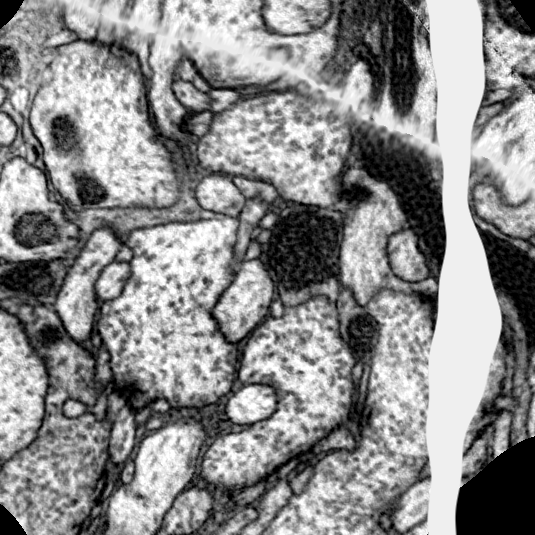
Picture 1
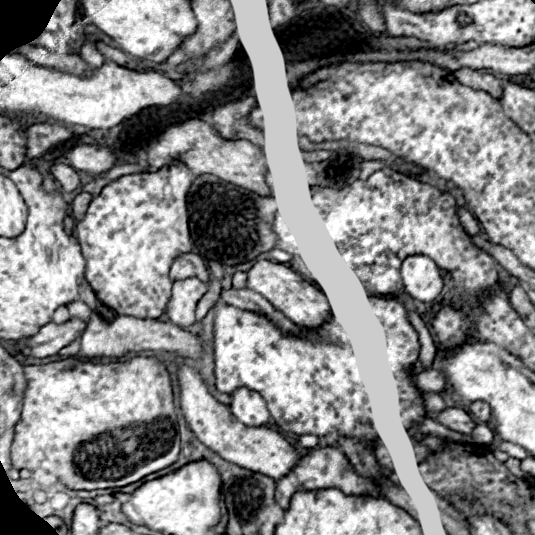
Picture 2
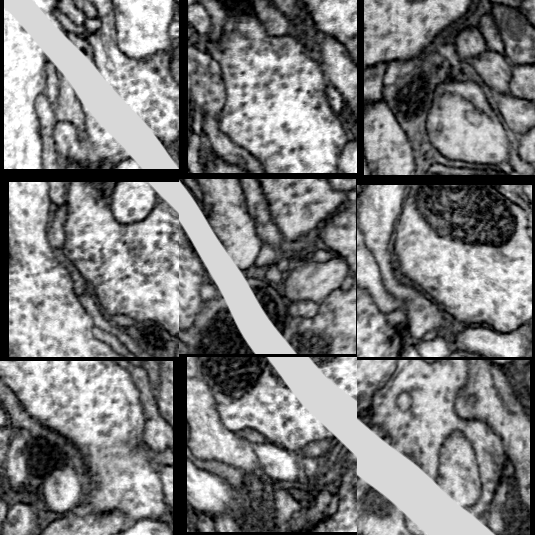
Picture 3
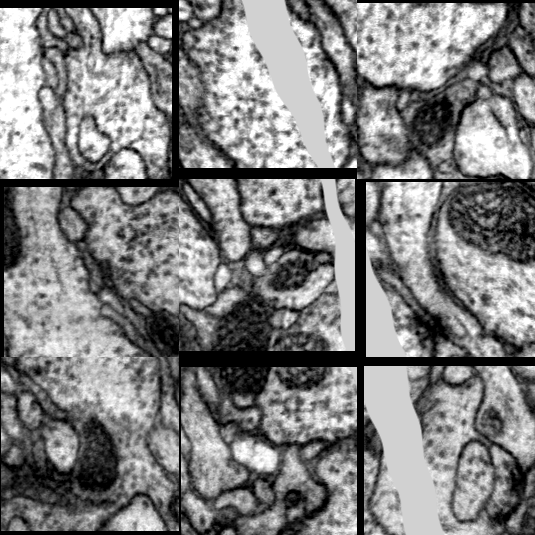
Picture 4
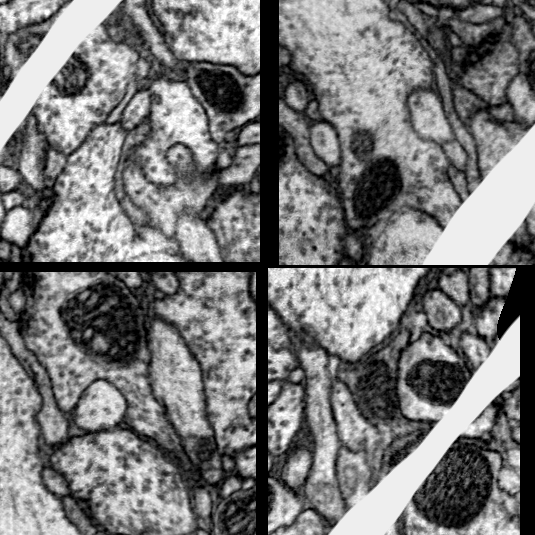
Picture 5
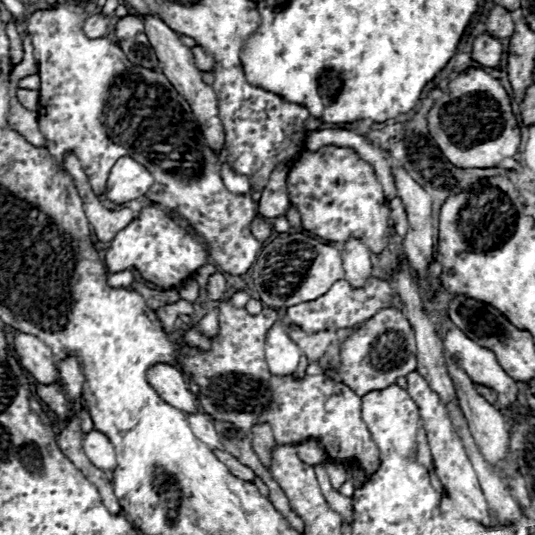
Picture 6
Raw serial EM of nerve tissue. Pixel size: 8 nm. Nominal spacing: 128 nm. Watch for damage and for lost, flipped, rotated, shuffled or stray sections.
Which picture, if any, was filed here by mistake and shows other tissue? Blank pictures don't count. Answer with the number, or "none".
none

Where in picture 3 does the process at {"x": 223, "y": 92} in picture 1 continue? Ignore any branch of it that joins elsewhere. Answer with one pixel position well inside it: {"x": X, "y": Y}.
{"x": 346, "y": 234}

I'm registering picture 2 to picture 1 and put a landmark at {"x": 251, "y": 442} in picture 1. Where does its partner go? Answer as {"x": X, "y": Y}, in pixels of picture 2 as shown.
{"x": 457, "y": 282}

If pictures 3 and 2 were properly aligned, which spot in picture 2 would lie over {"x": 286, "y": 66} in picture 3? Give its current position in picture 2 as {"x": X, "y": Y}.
{"x": 356, "y": 438}

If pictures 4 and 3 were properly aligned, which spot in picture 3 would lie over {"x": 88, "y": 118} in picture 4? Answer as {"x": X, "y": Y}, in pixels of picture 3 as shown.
{"x": 81, "y": 125}

